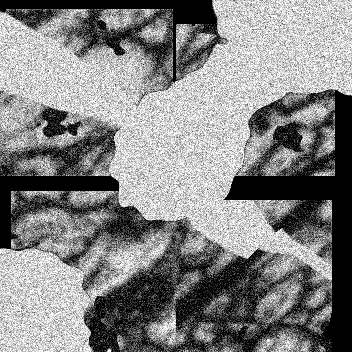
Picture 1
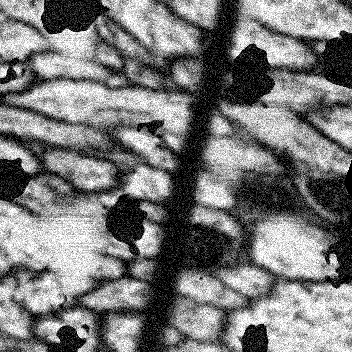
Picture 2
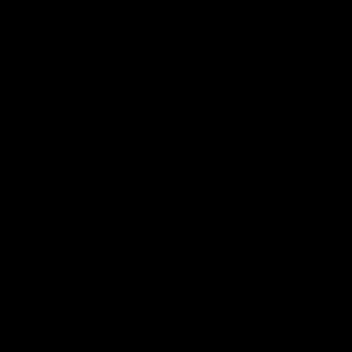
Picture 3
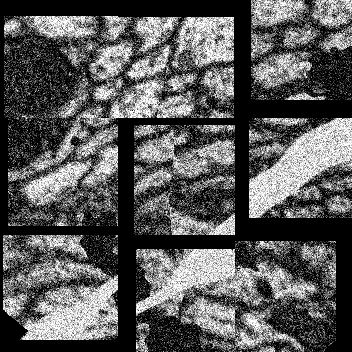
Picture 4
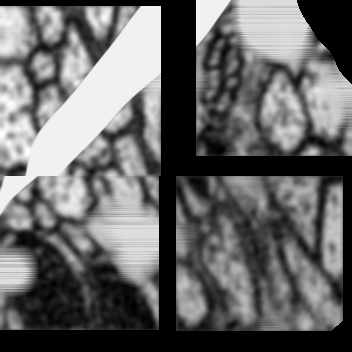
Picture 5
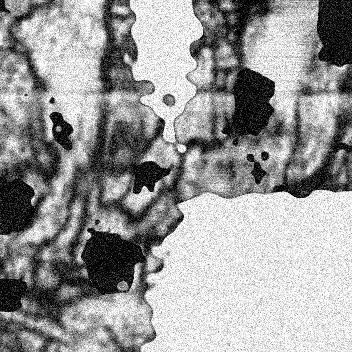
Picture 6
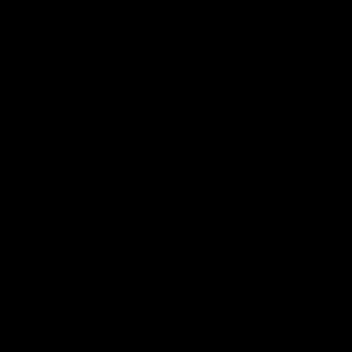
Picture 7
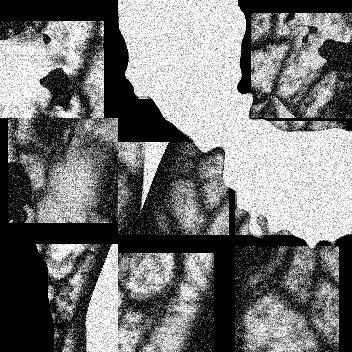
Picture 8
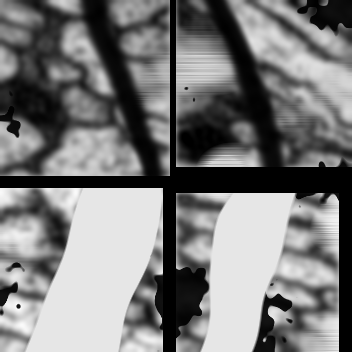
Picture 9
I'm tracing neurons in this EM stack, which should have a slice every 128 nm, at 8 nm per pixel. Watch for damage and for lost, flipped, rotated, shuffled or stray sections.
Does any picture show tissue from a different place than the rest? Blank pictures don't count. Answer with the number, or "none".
6

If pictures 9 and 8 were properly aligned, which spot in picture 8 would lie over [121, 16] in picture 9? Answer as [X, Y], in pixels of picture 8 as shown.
[307, 319]

